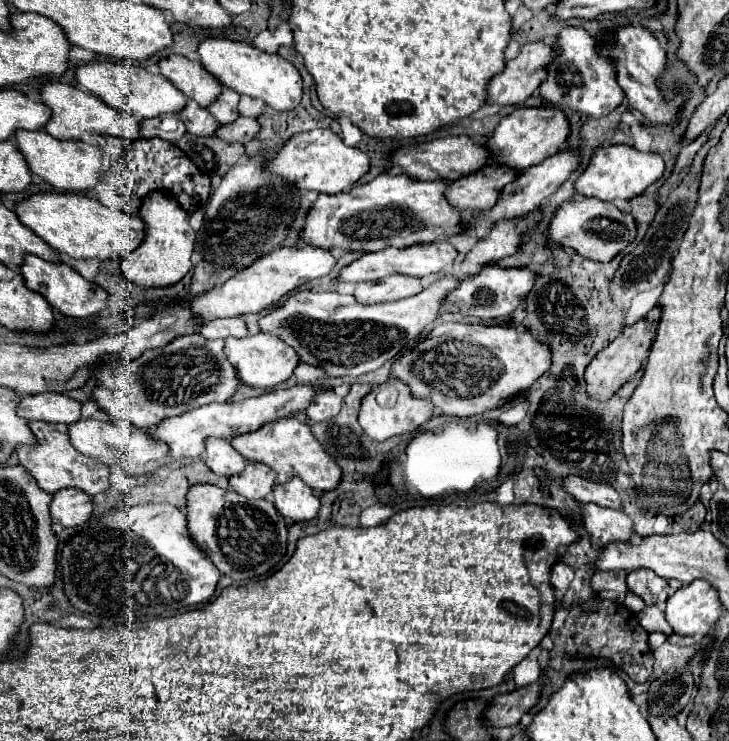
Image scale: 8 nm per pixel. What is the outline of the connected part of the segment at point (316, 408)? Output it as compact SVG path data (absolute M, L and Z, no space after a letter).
M332 390L328 392L320 392L320 396L316 396L316 400L312 400L312 404L306 408L306 416L312 422L324 422L334 418L342 408L342 398L338 398Z

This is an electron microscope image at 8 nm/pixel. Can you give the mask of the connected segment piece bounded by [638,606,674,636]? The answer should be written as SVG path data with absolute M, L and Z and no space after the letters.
M646 606L646 610L644 612L640 612L638 614L638 620L640 620L640 624L642 624L642 628L644 630L648 630L648 632L664 632L664 634L674 634L672 632L672 626L666 622L666 618L664 618L664 610L662 608L652 608L652 606Z

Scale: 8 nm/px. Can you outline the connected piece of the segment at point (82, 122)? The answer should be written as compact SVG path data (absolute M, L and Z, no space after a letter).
M48 82L42 88L42 102L52 110L52 120L46 124L46 132L58 140L82 140L84 134L96 136L120 136L126 140L140 138L140 122L128 112L118 112L104 104L100 98L90 96L74 86L62 82Z

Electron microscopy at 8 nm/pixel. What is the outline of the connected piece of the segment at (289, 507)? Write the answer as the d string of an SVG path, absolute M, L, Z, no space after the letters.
M288 480L272 490L274 504L278 512L288 522L306 522L316 518L320 512L320 498L302 480Z

